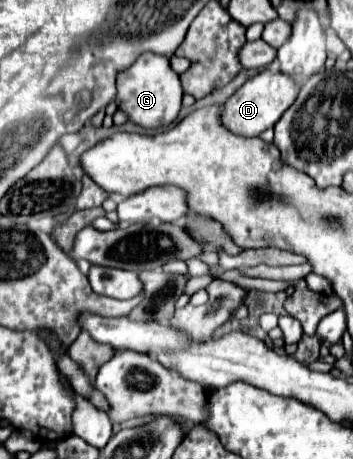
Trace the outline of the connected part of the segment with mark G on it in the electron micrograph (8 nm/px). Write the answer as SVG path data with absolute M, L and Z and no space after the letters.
M142 53L128 69L118 73L118 107L138 125L154 129L170 125L182 105L182 85L178 75L170 69L170 61L164 55Z

